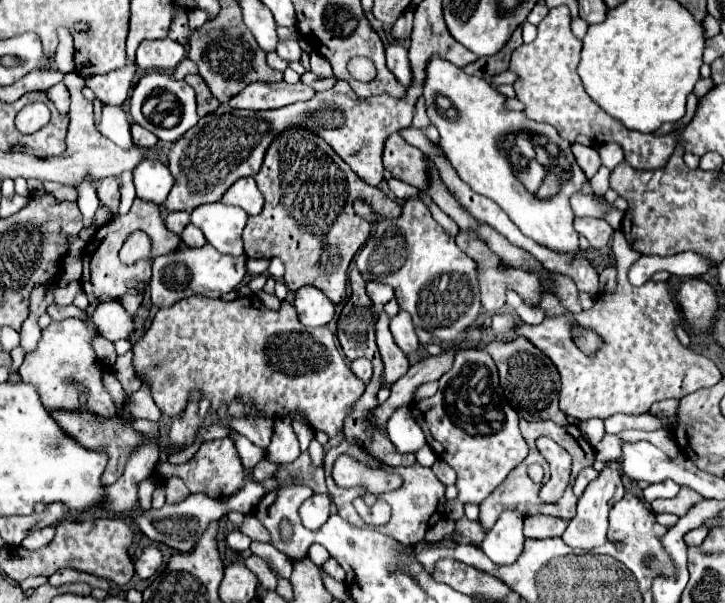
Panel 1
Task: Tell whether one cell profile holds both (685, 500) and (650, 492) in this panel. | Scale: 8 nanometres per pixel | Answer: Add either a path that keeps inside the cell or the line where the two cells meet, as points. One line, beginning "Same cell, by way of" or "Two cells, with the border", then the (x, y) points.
Two cells, with the border (650, 505), (654, 500), (657, 500), (658, 498), (675, 498), (678, 495), (678, 492), (681, 490), (681, 487)

